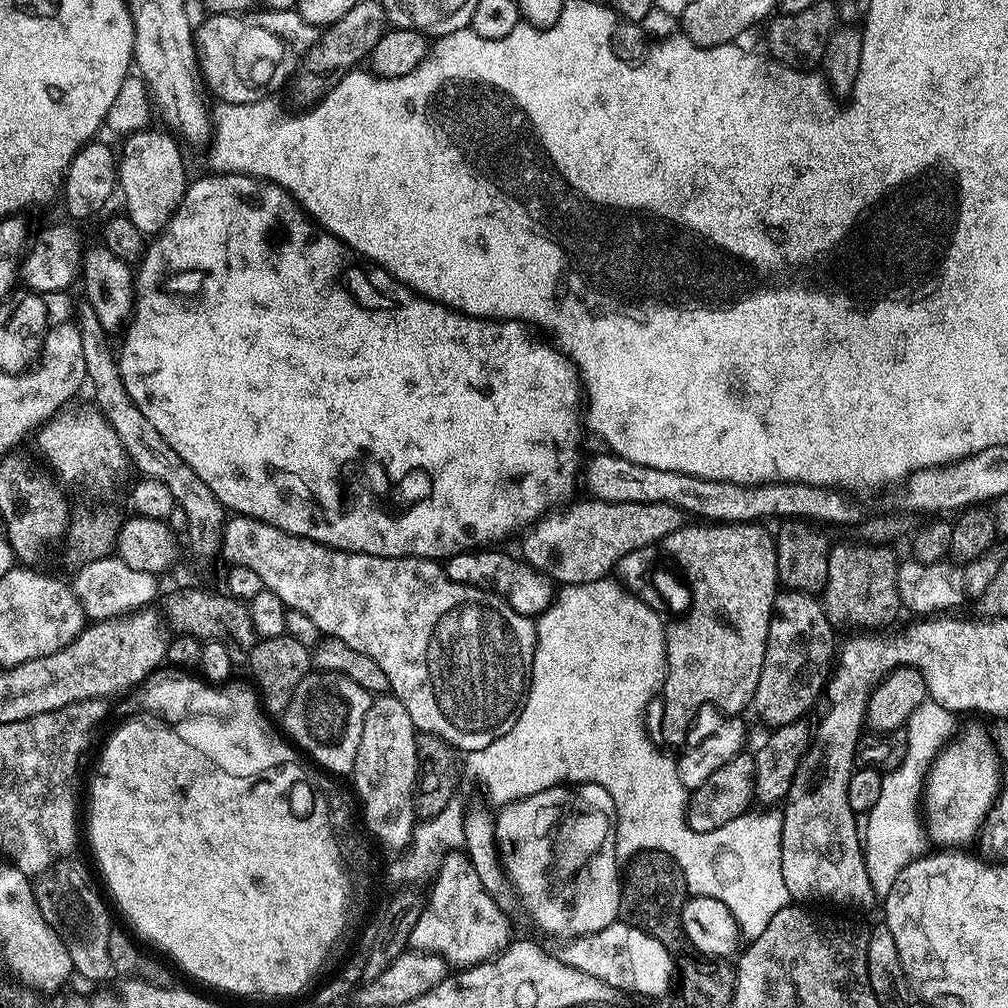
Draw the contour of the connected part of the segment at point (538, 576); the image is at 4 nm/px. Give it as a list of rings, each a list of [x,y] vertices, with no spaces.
[[[469,550],[452,556],[444,564],[444,573],[454,582],[462,582],[466,586],[481,588],[501,596],[518,614],[539,617],[546,611],[554,599],[554,584],[545,572],[531,568],[515,555],[507,556],[504,552],[488,552],[492,550]]]

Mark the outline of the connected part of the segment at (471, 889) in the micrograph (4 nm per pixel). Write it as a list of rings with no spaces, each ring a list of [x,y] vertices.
[[[460,850],[445,854],[431,881],[431,888],[432,893],[422,904],[420,916],[408,939],[415,951],[434,952],[449,965],[463,970],[483,960],[491,960],[508,947],[510,935],[508,920],[504,917],[507,915],[482,886],[482,878],[478,878],[478,870],[474,870],[467,854]]]

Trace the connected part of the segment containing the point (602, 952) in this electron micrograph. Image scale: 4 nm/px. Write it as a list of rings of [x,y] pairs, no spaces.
[[[617,922],[598,930],[594,934],[585,936],[574,936],[563,941],[564,944],[558,951],[559,960],[566,966],[574,966],[574,970],[582,970],[582,974],[590,974],[593,978],[598,978],[606,982],[617,993],[633,992],[636,996],[664,996],[668,992],[668,987],[674,984],[674,957],[650,934],[638,930],[633,924]]]

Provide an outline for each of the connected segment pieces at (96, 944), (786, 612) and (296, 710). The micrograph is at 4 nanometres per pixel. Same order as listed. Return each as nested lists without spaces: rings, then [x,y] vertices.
[[[65,858],[57,860],[51,867],[35,877],[32,889],[38,902],[38,910],[42,910],[42,918],[62,938],[66,946],[66,954],[70,954],[70,962],[74,972],[88,979],[103,982],[107,976],[113,975],[110,962],[110,934],[114,924],[108,917],[108,908],[100,897],[98,889],[92,885],[88,872],[80,860]]]
[[[777,591],[776,601],[772,607],[772,621],[766,638],[766,658],[762,662],[762,678],[758,678],[758,690],[754,701],[754,709],[768,726],[779,726],[794,723],[807,717],[812,705],[817,703],[816,688],[820,687],[820,679],[829,679],[830,667],[838,639],[832,631],[834,625],[824,612],[821,601],[812,603],[811,592]]]
[[[319,670],[309,671],[308,676],[298,682],[292,699],[283,709],[283,731],[291,737],[295,747],[311,757],[325,773],[337,772],[347,777],[355,770],[366,714],[373,699],[373,693],[362,690],[356,682],[350,682],[345,676]]]

